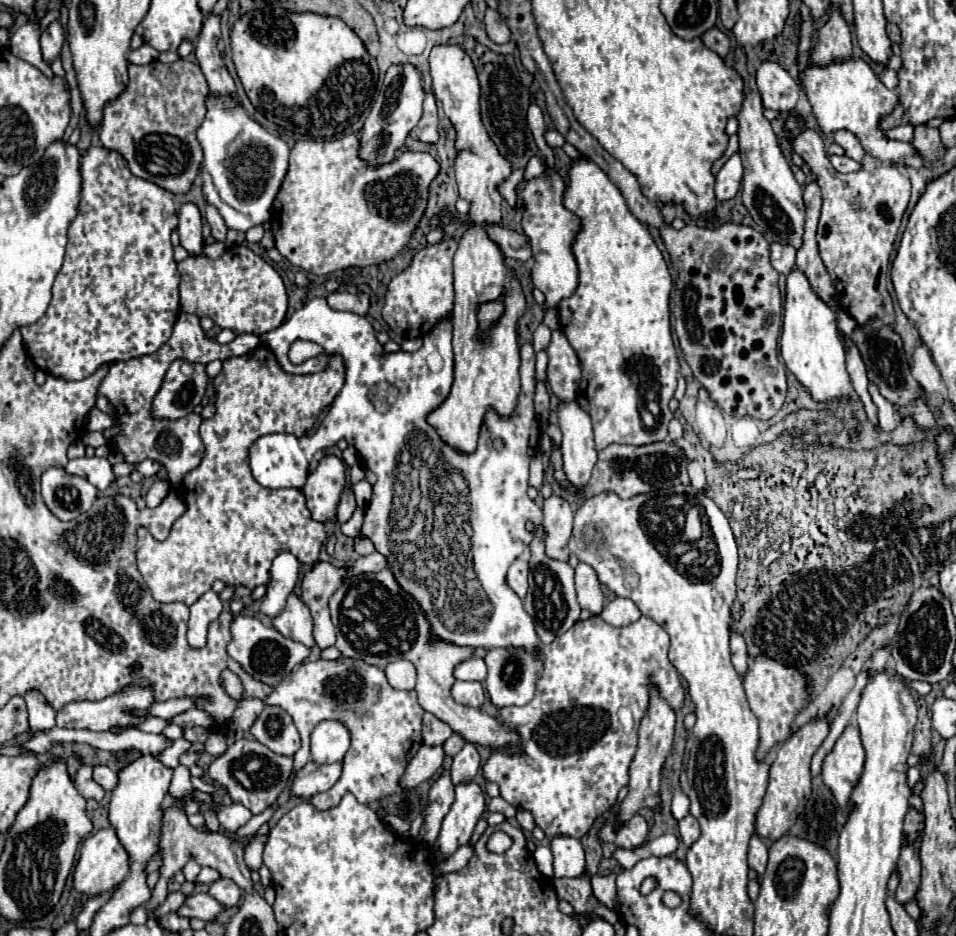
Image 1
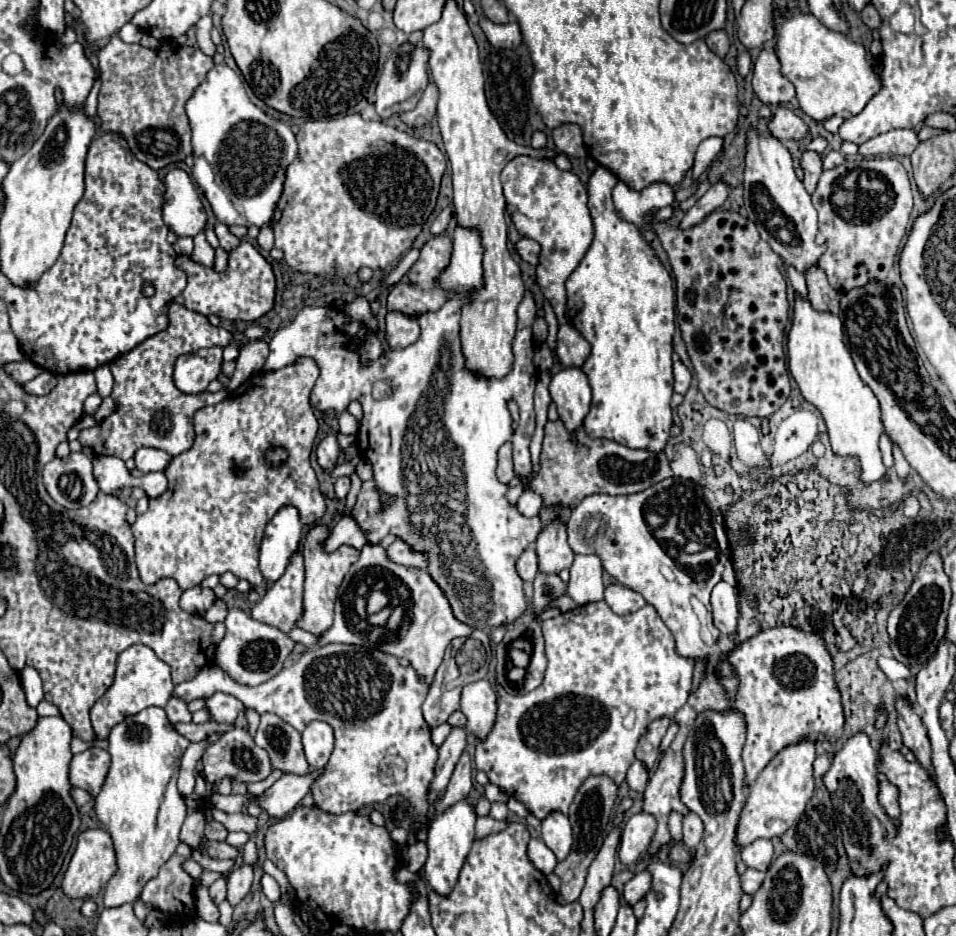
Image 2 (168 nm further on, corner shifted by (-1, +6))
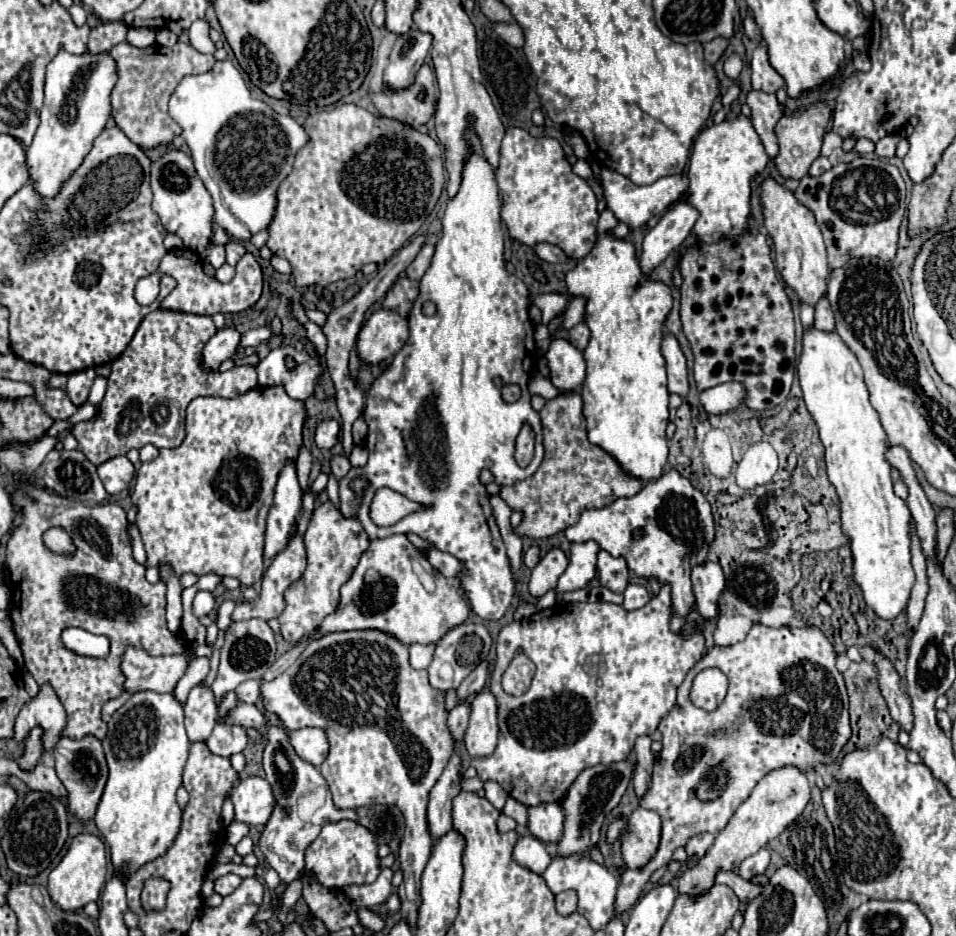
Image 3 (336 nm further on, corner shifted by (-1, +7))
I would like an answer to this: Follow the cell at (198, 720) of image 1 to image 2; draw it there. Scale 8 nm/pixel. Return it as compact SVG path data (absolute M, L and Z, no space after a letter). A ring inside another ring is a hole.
M214 693L212 697L208 697L206 707L210 709L210 717L216 719L218 723L234 723L238 713L242 713L246 707L242 705L240 699L236 699L234 695L228 693Z

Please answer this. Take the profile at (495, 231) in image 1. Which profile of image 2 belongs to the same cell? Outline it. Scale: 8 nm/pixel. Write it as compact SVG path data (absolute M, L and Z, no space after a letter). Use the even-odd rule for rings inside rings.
M522 237L522 239L518 241L516 249L518 249L518 253L520 253L520 257L522 257L524 261L528 261L530 265L538 265L538 257L540 257L540 245L538 245L536 241Z

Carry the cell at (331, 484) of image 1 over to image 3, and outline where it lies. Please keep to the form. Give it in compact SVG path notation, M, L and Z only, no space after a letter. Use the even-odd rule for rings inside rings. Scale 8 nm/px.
M328 420L328 422L322 422L316 430L316 444L320 450L330 450L336 442L338 442L338 432L340 432L340 426L336 420Z

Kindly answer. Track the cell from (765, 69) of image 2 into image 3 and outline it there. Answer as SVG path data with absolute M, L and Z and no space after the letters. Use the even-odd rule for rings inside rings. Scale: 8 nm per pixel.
M760 44L750 60L750 70L752 70L752 88L762 90L762 92L778 92L780 88L786 86L784 78L770 66L768 62L768 50L764 44Z

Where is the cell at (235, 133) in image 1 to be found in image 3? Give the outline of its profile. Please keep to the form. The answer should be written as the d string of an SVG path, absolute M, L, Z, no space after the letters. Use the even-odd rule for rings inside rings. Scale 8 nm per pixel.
M230 60L216 62L206 74L184 76L170 98L170 116L182 128L182 138L190 148L198 178L214 200L214 220L236 240L248 240L262 228L268 228L276 212L276 190L292 170L296 152L306 144L304 128L290 116L272 112L268 104L250 96L250 90Z

